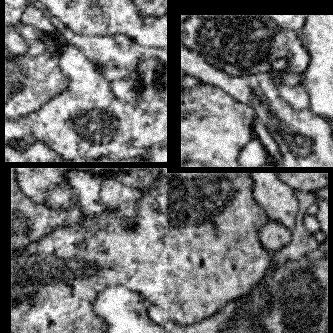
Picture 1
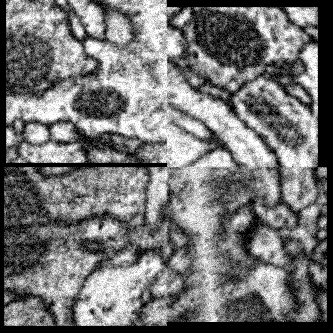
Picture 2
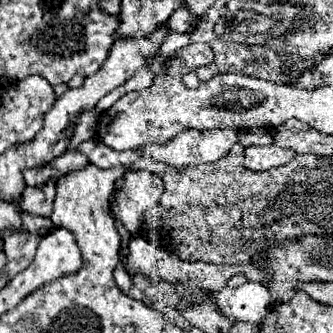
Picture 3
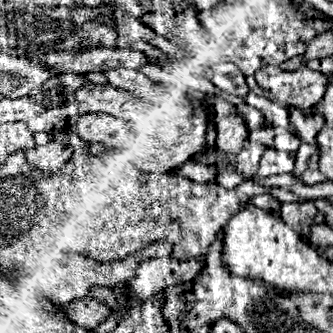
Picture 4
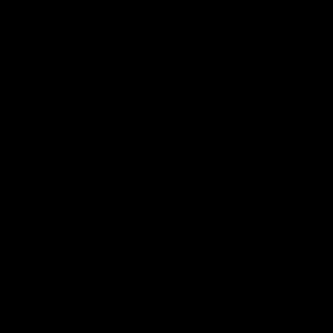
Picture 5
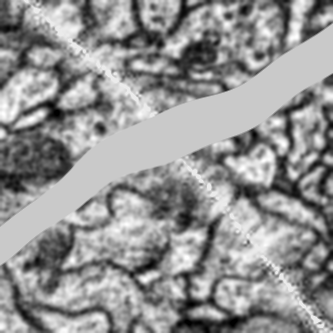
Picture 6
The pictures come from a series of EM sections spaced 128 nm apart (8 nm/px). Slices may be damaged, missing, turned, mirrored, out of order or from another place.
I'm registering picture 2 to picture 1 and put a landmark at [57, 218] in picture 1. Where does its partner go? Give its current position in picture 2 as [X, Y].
[59, 187]

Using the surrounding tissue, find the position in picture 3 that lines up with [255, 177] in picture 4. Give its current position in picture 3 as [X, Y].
[60, 200]

